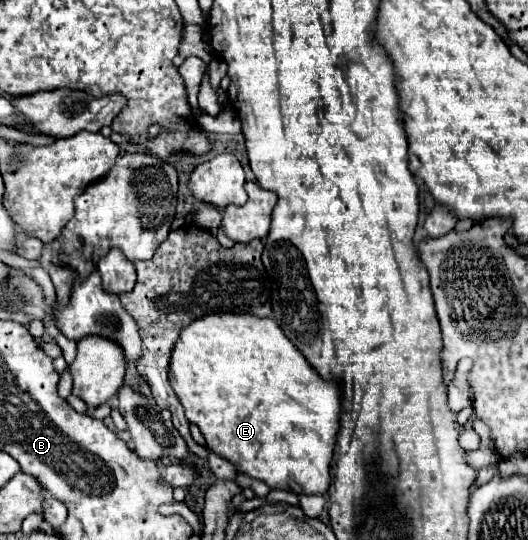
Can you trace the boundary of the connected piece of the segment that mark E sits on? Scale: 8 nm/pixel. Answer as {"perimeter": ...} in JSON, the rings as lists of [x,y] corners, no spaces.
{"perimeter":[[[211,314],[205,318],[199,318],[197,322],[189,324],[185,330],[181,330],[179,342],[173,348],[171,354],[171,366],[169,366],[169,382],[173,384],[175,394],[179,396],[183,408],[185,408],[185,416],[191,424],[197,424],[201,434],[205,436],[207,448],[213,450],[215,454],[227,458],[237,472],[243,472],[251,478],[257,478],[261,482],[265,482],[271,490],[291,490],[295,494],[319,494],[325,496],[327,488],[329,488],[329,458],[333,456],[333,448],[335,448],[335,436],[339,430],[339,386],[333,380],[325,380],[317,374],[317,370],[313,370],[313,366],[309,366],[309,362],[305,362],[303,354],[293,346],[293,342],[289,342],[289,338],[285,338],[283,330],[277,326],[277,322],[273,318],[257,318],[251,314]]]}

